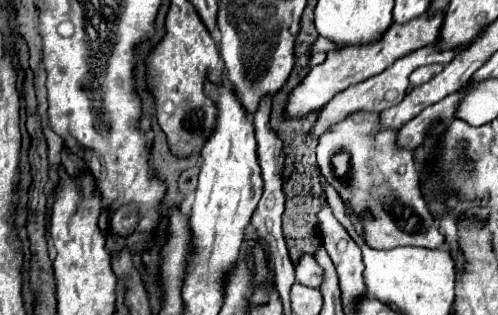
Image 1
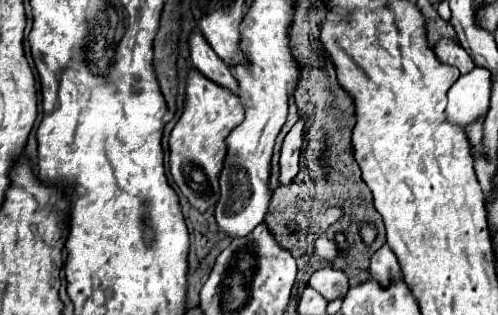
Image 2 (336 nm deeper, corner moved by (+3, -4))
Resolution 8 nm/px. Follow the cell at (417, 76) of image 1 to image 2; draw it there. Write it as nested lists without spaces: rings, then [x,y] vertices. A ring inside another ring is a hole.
[[[441,38],[435,46],[433,46],[437,58],[445,64],[451,64],[451,66],[457,66],[461,74],[465,72],[471,72],[475,68],[473,60],[469,60],[469,54],[451,38]]]

